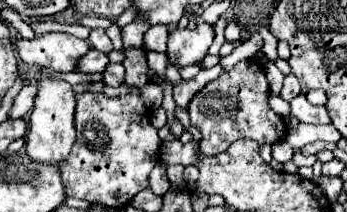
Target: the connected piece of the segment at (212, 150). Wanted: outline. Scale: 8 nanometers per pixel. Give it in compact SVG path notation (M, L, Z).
M255 57L239 61L229 73L219 75L219 79L211 81L189 105L191 125L201 131L201 153L207 157L215 157L237 139L249 137L257 143L279 143L287 135L287 125L281 115L273 113L269 107L269 81L263 67Z

